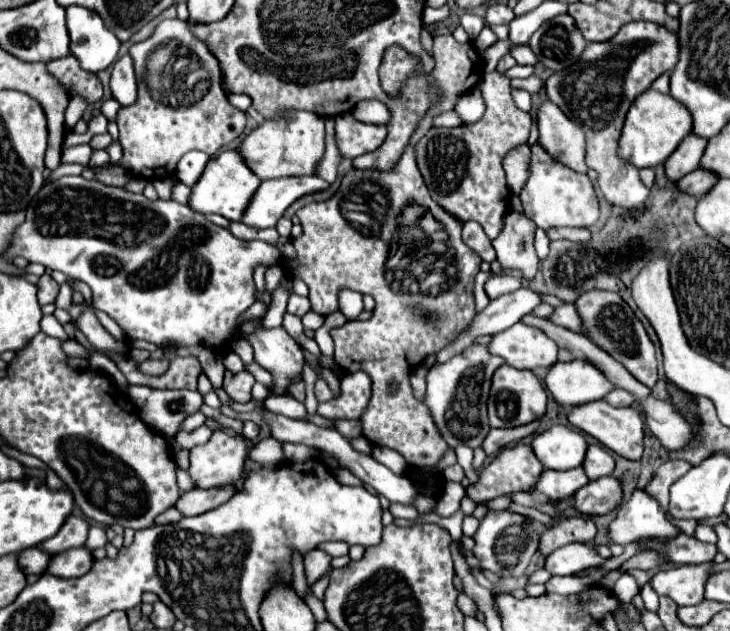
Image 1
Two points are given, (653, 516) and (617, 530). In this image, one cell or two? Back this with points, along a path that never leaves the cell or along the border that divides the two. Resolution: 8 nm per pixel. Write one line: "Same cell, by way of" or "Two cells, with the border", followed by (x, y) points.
Same cell, by way of (621, 530)

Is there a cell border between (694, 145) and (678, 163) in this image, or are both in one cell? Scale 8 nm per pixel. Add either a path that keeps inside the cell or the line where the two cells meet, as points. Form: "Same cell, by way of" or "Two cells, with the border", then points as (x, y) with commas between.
Same cell, by way of (690, 157)

